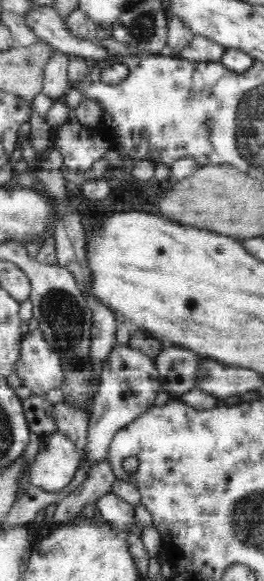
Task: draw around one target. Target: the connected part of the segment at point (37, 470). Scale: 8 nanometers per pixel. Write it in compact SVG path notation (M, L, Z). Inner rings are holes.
M60 432L42 440L42 451L32 467L31 485L46 492L63 490L79 472L79 452Z

